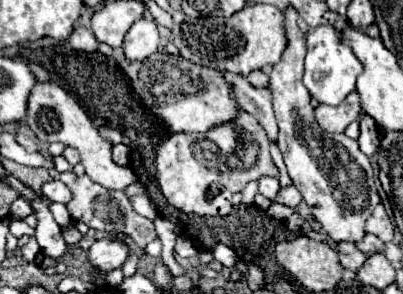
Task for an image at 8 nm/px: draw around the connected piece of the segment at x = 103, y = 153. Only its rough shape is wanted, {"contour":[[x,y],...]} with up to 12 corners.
{"contour":[[57,82],[33,86],[25,122],[41,142],[81,154],[109,190],[135,182],[111,160],[85,110]]}

